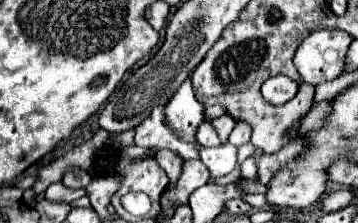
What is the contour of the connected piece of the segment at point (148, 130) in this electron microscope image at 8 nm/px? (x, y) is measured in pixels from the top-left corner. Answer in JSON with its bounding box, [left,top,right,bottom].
[135,104,199,160]

